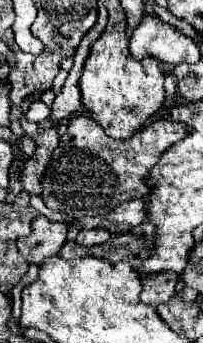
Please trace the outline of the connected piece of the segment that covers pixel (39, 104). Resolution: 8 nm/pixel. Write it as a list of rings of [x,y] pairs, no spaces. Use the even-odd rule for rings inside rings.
[[[35,101],[27,111],[25,111],[25,117],[33,123],[41,123],[49,117],[49,107],[43,103],[43,101]]]

